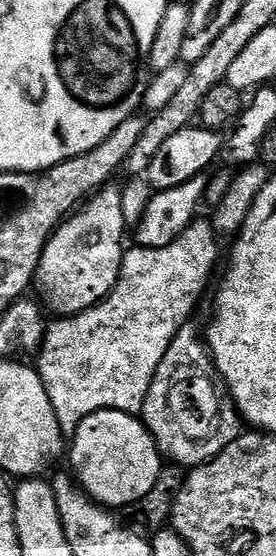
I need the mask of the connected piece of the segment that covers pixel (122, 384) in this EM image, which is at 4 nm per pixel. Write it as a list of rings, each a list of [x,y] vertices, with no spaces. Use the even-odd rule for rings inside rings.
[[[196,219],[168,246],[129,248],[124,254],[117,283],[103,301],[80,314],[61,316],[45,328],[44,345],[38,354],[38,372],[65,435],[75,433],[86,415],[94,415],[103,409],[143,414],[150,383],[154,383],[154,375],[158,371],[158,363],[162,363],[162,355],[166,355],[166,347],[170,347],[180,328],[193,320],[192,312],[212,277],[212,268],[220,257],[216,241],[218,234],[211,220]]]

